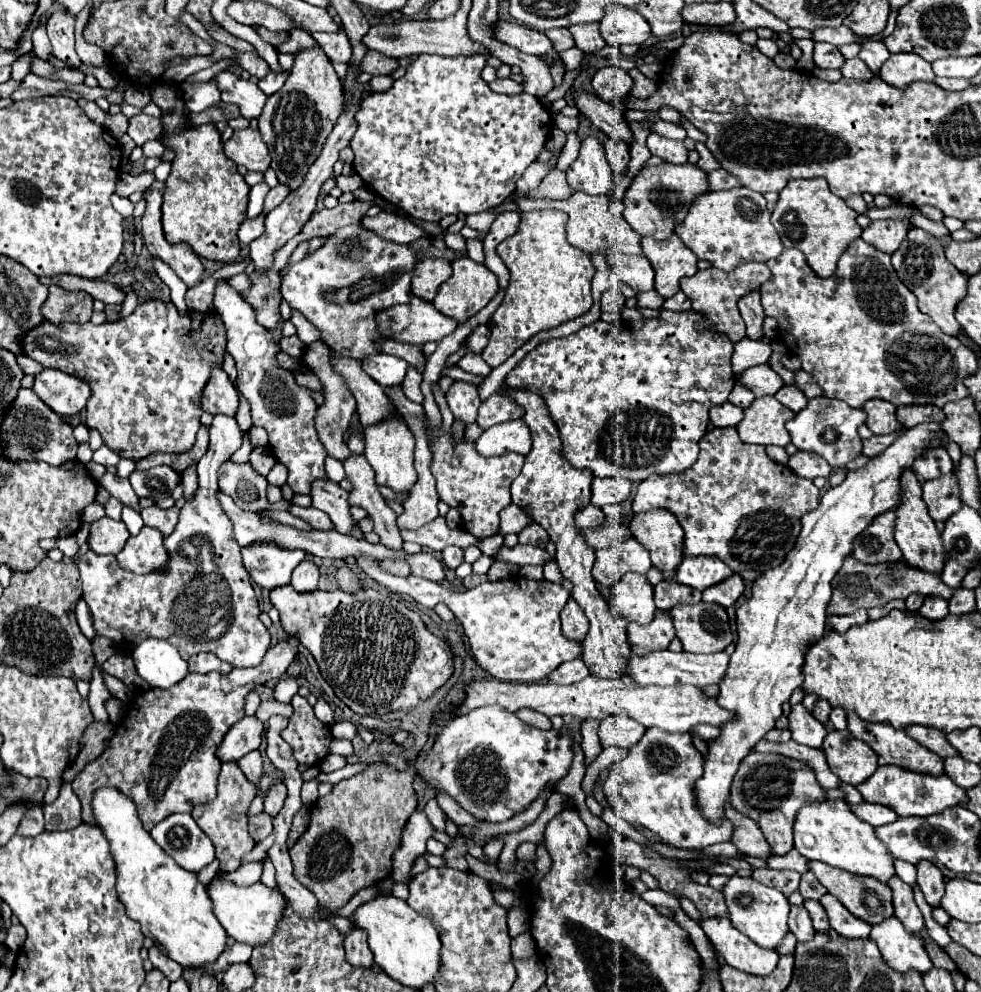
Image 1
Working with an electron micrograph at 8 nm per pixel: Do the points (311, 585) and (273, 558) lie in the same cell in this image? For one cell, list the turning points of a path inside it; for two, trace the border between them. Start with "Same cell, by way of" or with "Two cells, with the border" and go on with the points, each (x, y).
Two cells, with the border (290, 584), (293, 569), (295, 569), (295, 567), (297, 567), (297, 565), (299, 565), (301, 561), (304, 561), (306, 558), (309, 557)

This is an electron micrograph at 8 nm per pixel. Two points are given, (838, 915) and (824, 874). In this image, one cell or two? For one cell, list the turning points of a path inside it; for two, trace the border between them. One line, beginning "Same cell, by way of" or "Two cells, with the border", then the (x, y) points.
Two cells, with the border (828, 892), (831, 895), (835, 895), (855, 917), (858, 917), (858, 920), (863, 920), (866, 924), (872, 926)

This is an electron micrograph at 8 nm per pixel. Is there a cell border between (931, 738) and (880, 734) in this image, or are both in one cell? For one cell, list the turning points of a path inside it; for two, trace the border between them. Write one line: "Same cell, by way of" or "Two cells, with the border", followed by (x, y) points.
Two cells, with the border (905, 730), (909, 737), (912, 737), (944, 760)

